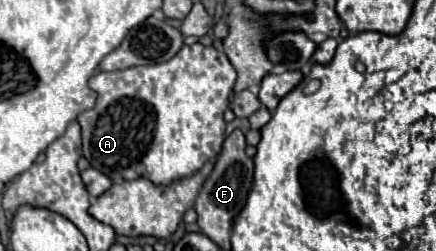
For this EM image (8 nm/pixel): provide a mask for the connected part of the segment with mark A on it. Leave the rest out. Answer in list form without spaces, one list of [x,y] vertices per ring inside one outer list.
[[[199,42],[183,46],[169,62],[157,66],[135,66],[117,74],[99,72],[89,80],[99,94],[97,104],[77,118],[83,130],[83,156],[113,182],[143,176],[153,184],[171,184],[191,176],[221,152],[223,112],[235,78],[227,54]]]

